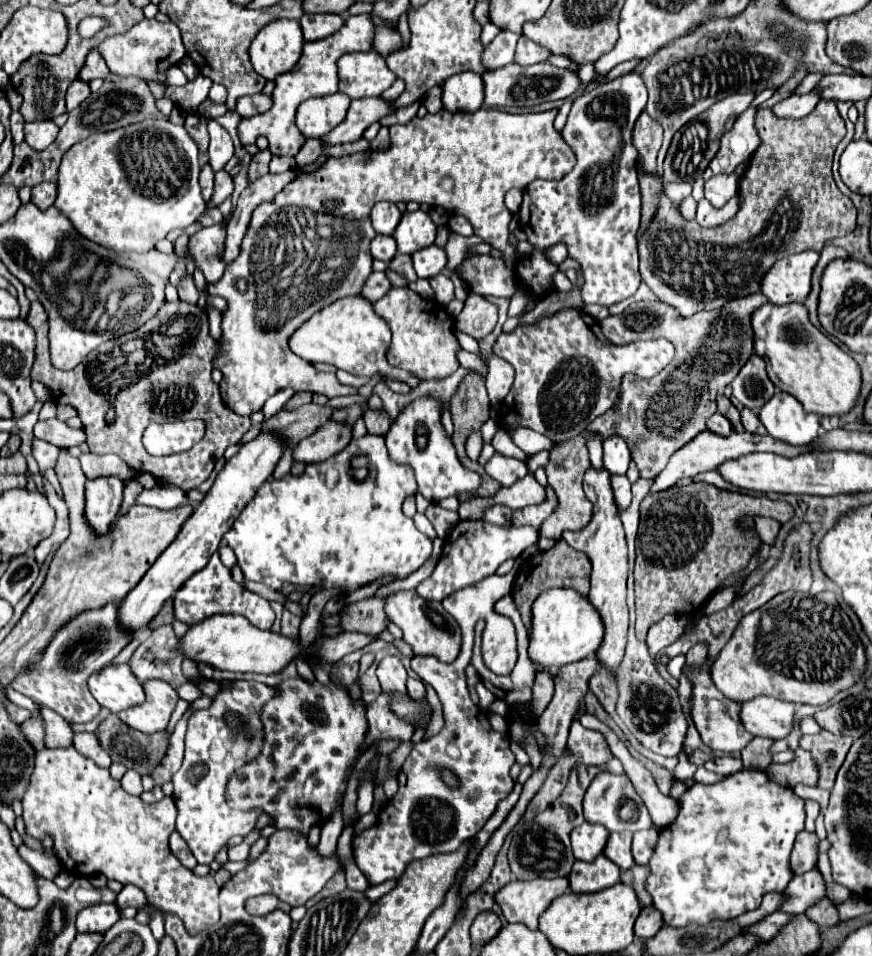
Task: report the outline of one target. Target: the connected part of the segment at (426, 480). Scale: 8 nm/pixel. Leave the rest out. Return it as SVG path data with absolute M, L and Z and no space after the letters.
M423 395L411 401L399 417L393 421L391 429L385 435L389 455L397 463L407 463L415 471L415 479L419 485L419 493L429 501L443 499L443 493L459 493L459 491L473 491L479 487L479 473L465 469L457 455L451 439L445 433L441 423L441 403L433 395Z

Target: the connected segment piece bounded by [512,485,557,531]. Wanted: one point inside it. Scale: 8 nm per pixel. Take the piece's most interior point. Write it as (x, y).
(534, 515)

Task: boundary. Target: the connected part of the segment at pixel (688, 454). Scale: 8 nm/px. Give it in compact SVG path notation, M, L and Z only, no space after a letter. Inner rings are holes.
M709 429L701 431L695 439L691 439L689 443L685 443L685 447L681 447L677 453L671 455L667 467L661 471L661 475L657 475L651 491L663 491L663 489L669 489L673 487L679 479L683 477L695 477L697 473L703 473L703 471L713 471L717 469L719 463L723 463L725 459L737 459L745 453L755 453L755 451L773 451L773 453L779 453L779 455L785 455L785 457L795 457L799 453L805 453L809 451L809 447L793 447L789 443L783 443L783 441L775 441L771 439L769 435L749 435L747 431L743 431L743 435L729 435L729 437L723 437L723 435L713 435Z

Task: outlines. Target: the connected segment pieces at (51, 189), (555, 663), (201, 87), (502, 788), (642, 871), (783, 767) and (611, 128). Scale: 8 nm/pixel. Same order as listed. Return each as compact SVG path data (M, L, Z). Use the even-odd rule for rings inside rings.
M39 183L37 187L33 187L33 193L31 193L31 201L39 209L49 209L55 203L55 197L57 197L55 183Z
M549 589L543 591L533 603L533 631L529 637L529 657L535 665L545 667L549 671L559 671L567 663L581 661L585 657L593 657L597 647L601 647L601 639L605 623L589 603L585 595L573 589Z
M204 76L204 82L188 82L180 87L167 85L165 97L181 105L185 111L197 111L197 107L207 99L207 93L212 85L213 82L206 76Z
M513 571L503 577L487 577L487 601L481 593L481 583L465 587L441 601L445 611L457 619L463 631L461 655L453 663L441 663L439 659L433 659L433 655L415 655L411 659L411 669L437 691L443 703L445 727L437 735L415 743L411 755L405 759L397 775L397 795L381 809L375 825L353 839L355 863L371 885L397 879L413 859L459 849L463 841L475 837L483 829L497 803L513 789L515 781L511 779L509 771L515 763L515 755L509 749L509 737L489 725L487 713L477 709L477 705L471 701L465 683L465 667L471 661L475 623L479 619L487 621L489 639L495 639L495 657L505 657L495 661L495 671L499 675L507 675L517 661L515 627L509 617L495 611L495 601L511 593L513 581ZM435 767L447 767L455 771L459 777L465 777L465 783L461 783L457 789L445 787L439 775L435 775Z
M633 865L627 871L621 871L621 883L631 885L637 891L637 897L641 905L651 905L649 891L645 891L645 879L649 877L649 867L647 865Z
M795 749L795 759L789 763L771 763L765 773L769 775L769 779L785 787L795 787L799 783L811 787L817 785L817 767L811 755L803 749Z
M627 73L621 75L589 95L575 97L569 119L565 129L561 131L563 139L573 147L577 155L577 165L573 167L571 173L567 173L559 181L545 181L545 179L535 179L525 187L525 203L523 209L519 209L519 219L521 219L521 229L527 233L529 243L535 245L535 251L521 261L521 265L515 265L515 273L519 279L519 285L529 291L533 297L545 297L549 293L557 292L553 285L553 273L557 271L557 265L551 265L545 257L543 251L555 243L565 243L569 257L577 260L583 270L585 287L583 287L583 301L587 305L599 303L599 305L613 305L619 303L627 297L631 297L639 283L639 253L637 253L637 239L635 233L639 229L639 217L641 217L641 193L637 187L637 149L631 143L631 129L639 117L639 113L645 109L647 103L647 89L643 79L637 73ZM599 99L601 103L601 113L595 113L591 109L591 101Z

